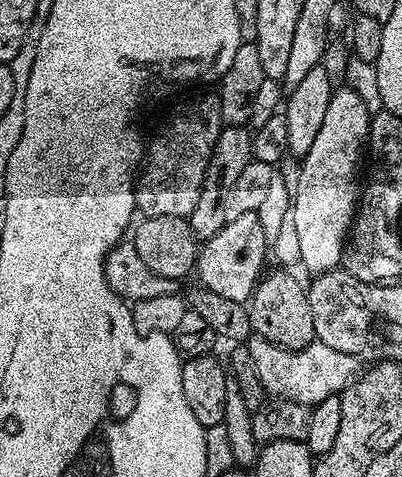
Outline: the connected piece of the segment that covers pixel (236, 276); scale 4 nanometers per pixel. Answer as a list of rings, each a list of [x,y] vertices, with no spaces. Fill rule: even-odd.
[[[258,213],[237,215],[237,219],[227,221],[217,235],[202,242],[197,258],[198,284],[209,291],[217,292],[224,299],[246,303],[251,300],[251,293],[259,278],[264,276],[263,264],[267,261],[269,243],[265,231],[261,228]]]

